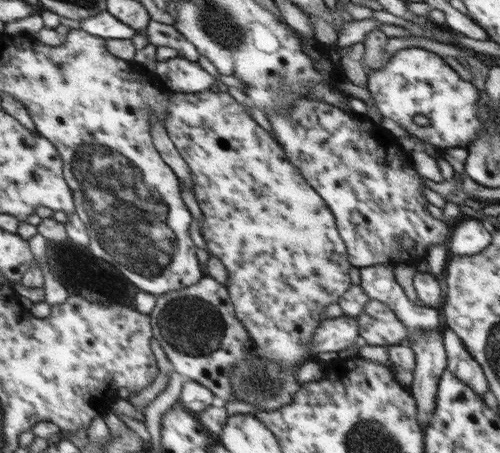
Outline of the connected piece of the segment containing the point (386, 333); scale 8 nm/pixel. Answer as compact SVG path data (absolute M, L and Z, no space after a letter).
M370 299L356 319L361 343L365 345L388 347L407 339L407 326L387 303Z

